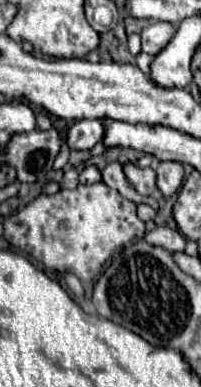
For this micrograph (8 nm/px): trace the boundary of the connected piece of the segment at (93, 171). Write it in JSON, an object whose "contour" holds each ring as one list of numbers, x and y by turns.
{"contour":[[85,166,81,172,81,178,79,178,81,184,95,184,99,180,101,180,101,170,97,166]]}

